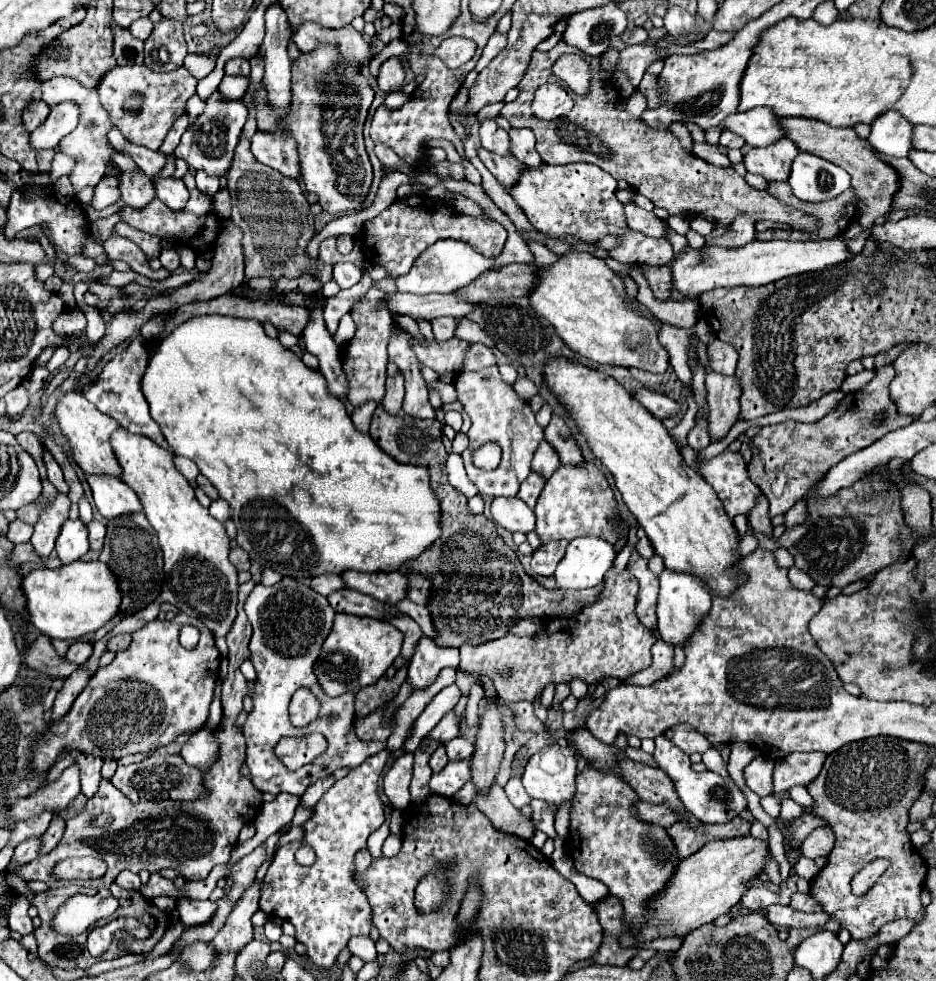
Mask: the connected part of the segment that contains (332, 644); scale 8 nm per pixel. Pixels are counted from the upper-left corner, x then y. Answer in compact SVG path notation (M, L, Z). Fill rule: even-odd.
M336 614L332 630L324 640L322 652L314 664L314 674L324 694L334 698L338 694L344 694L346 690L360 690L364 686L376 684L392 666L394 658L400 654L400 648L402 648L402 632L394 628L390 622L350 614ZM330 676L344 676L344 678L334 680Z

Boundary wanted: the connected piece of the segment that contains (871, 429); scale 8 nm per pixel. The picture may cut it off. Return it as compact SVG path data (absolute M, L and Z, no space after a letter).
M884 366L876 370L876 378L858 392L848 394L840 406L814 424L802 424L794 420L786 420L776 426L764 426L752 438L756 452L748 464L750 480L766 494L770 502L770 516L786 514L796 500L804 498L804 494L832 466L836 466L846 456L874 444L890 430L898 430L908 426L912 418L900 416L894 402L888 396L890 378L894 378L894 368Z

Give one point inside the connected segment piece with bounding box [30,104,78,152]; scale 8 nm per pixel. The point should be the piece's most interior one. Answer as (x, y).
(61, 121)

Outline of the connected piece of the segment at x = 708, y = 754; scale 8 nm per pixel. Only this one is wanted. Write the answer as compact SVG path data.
M716 748L706 750L706 752L702 754L702 762L706 764L708 770L712 770L712 772L716 772L716 774L728 774L726 762L722 760L722 756L720 756L720 752L718 752Z

